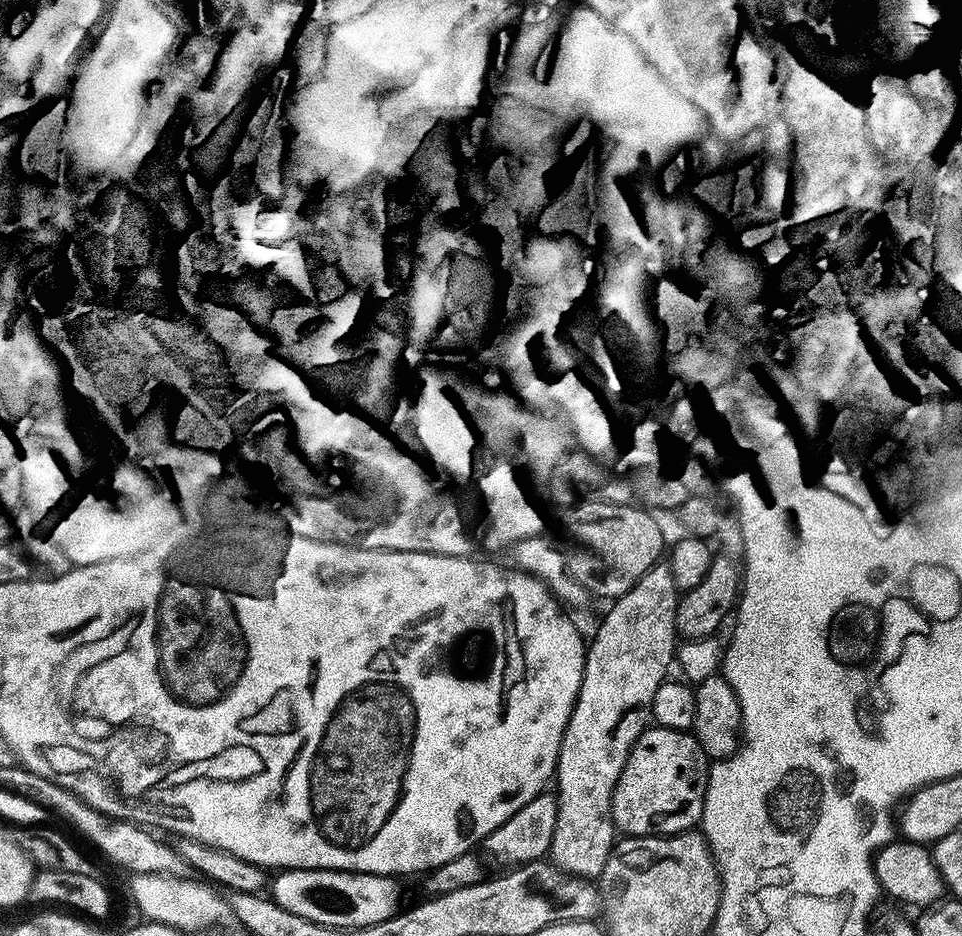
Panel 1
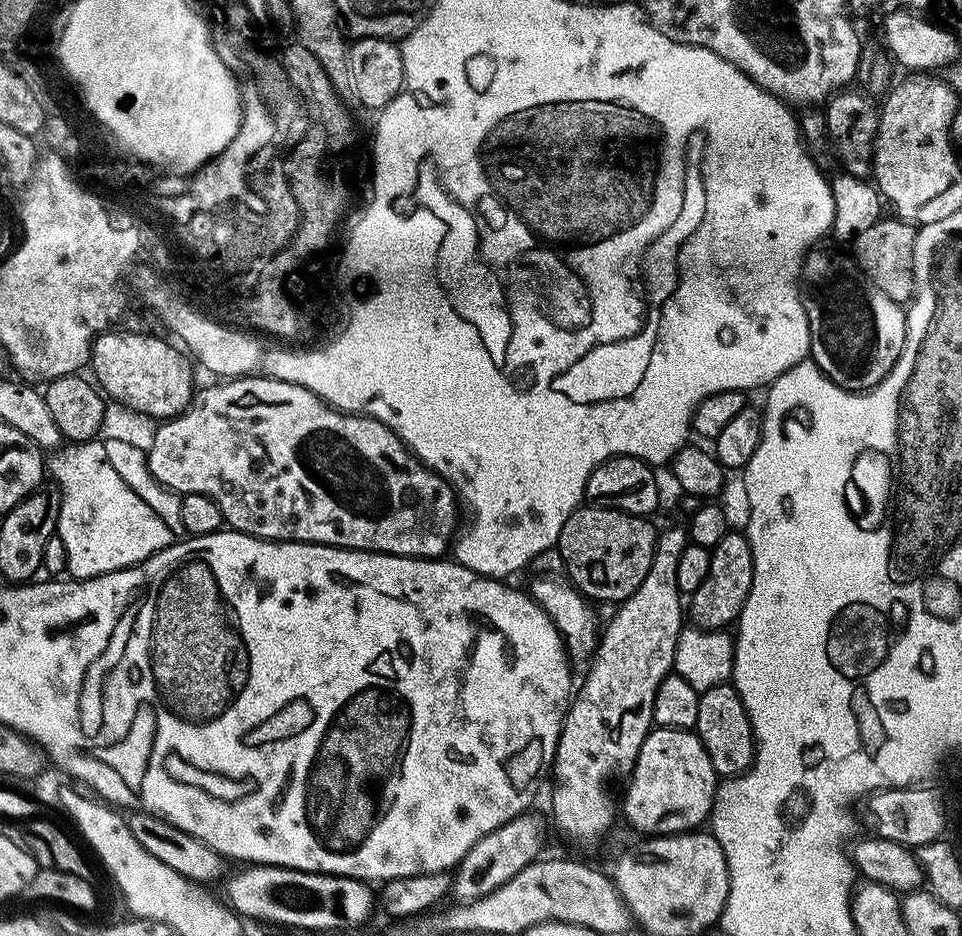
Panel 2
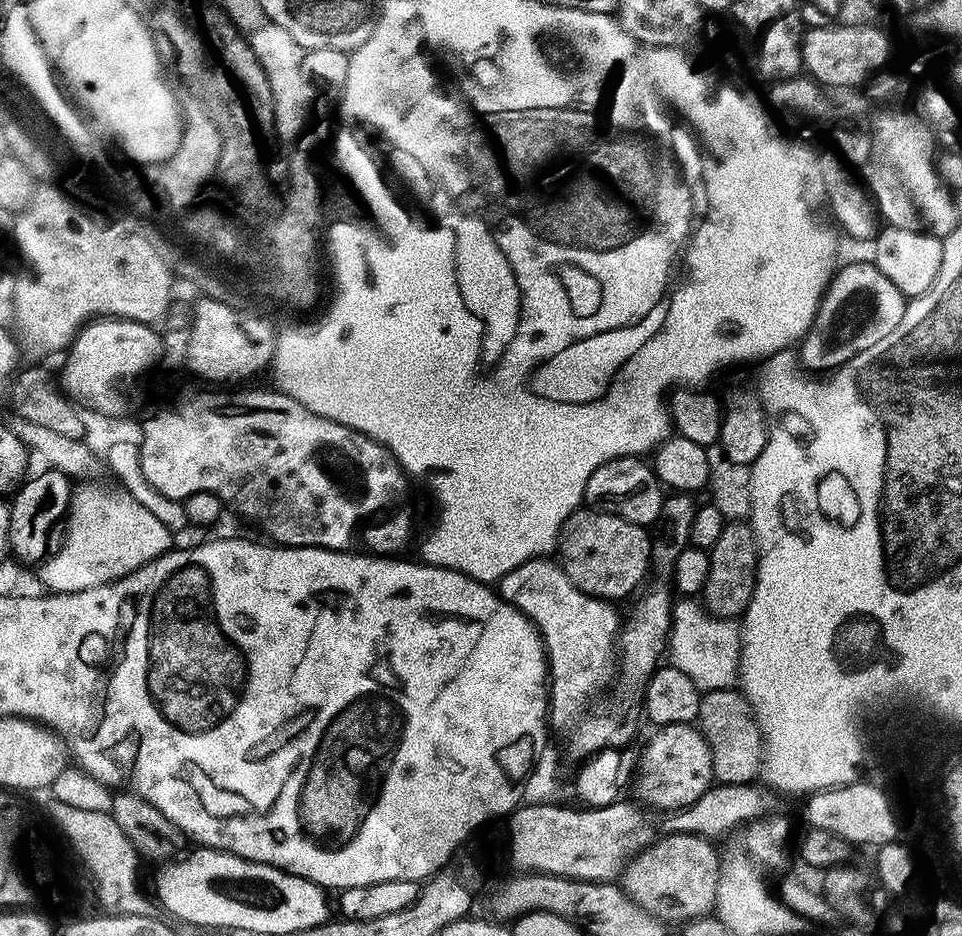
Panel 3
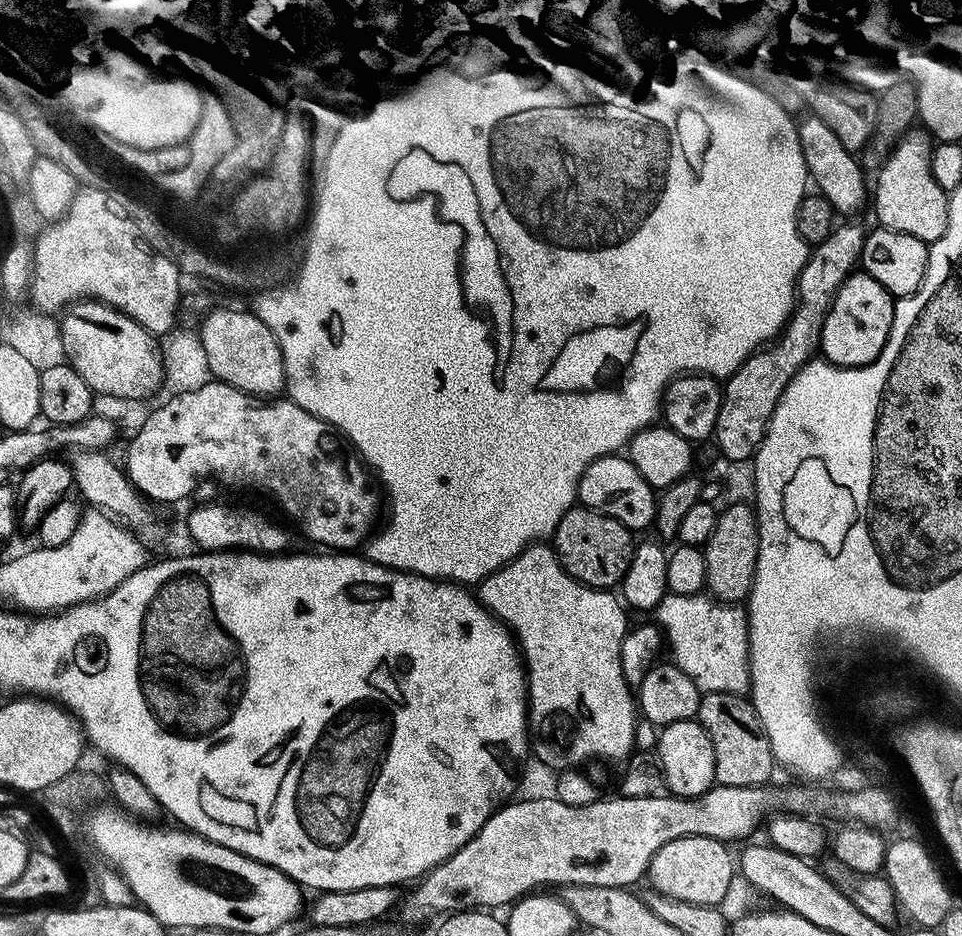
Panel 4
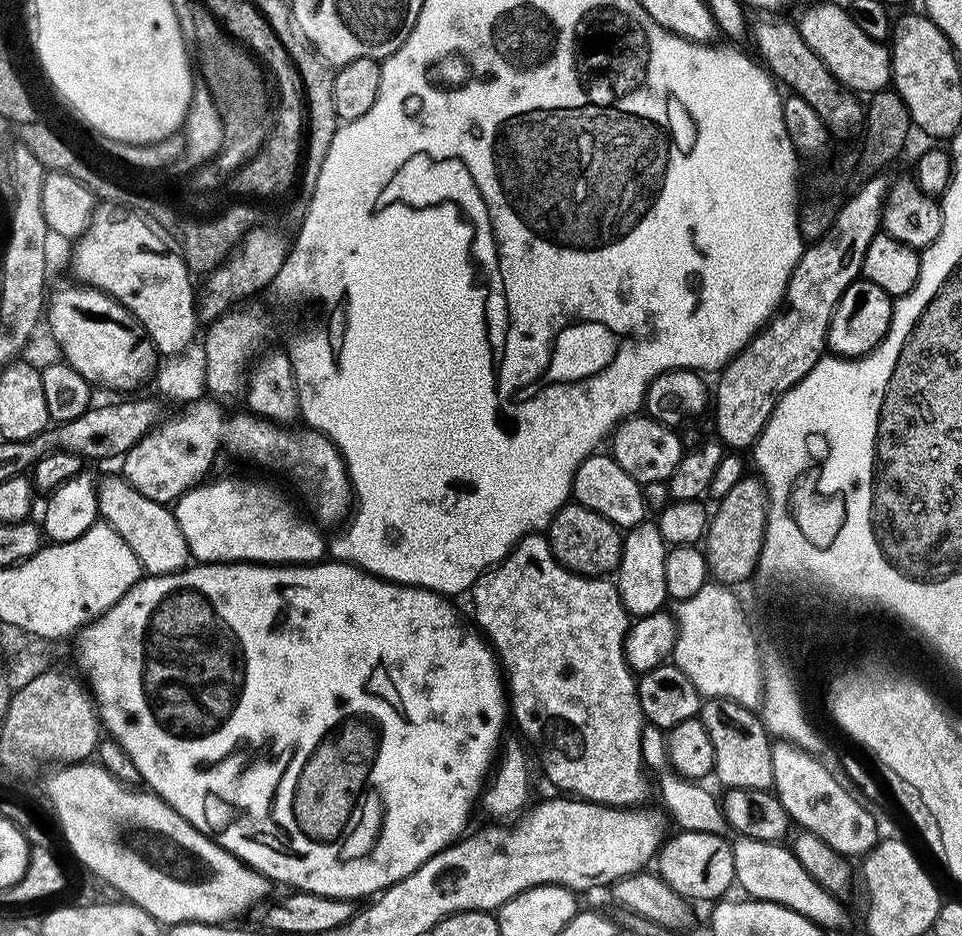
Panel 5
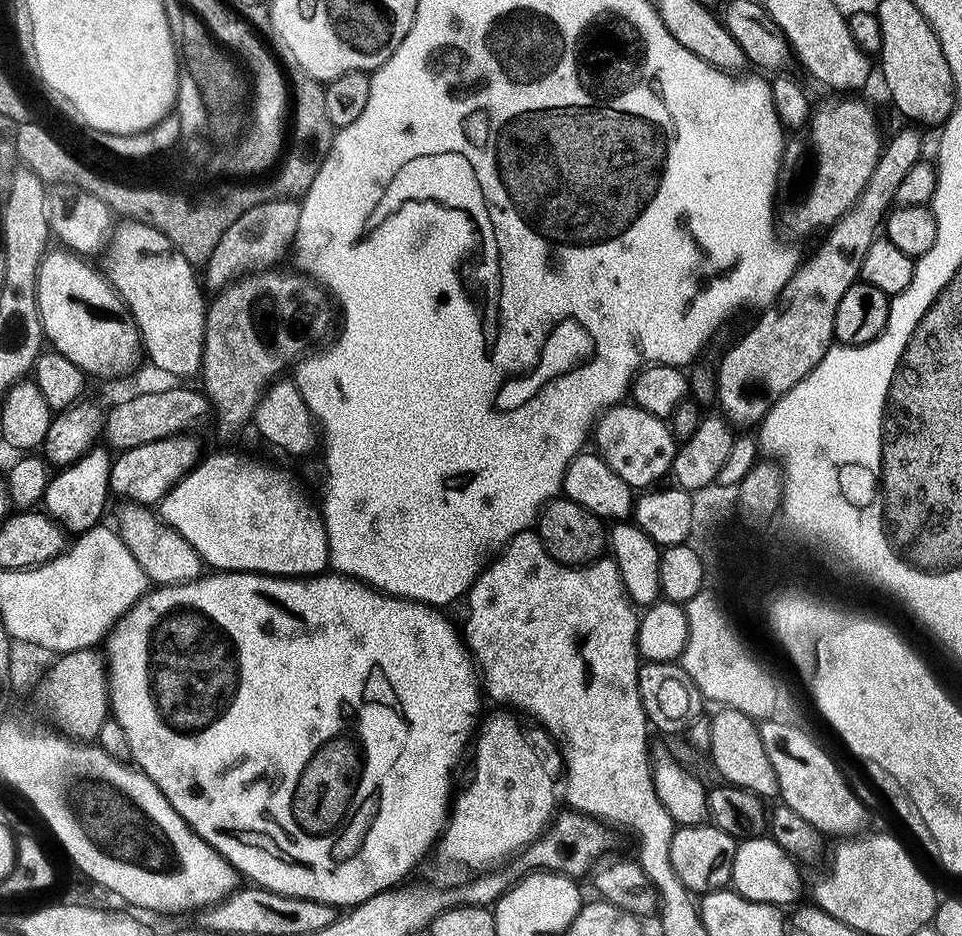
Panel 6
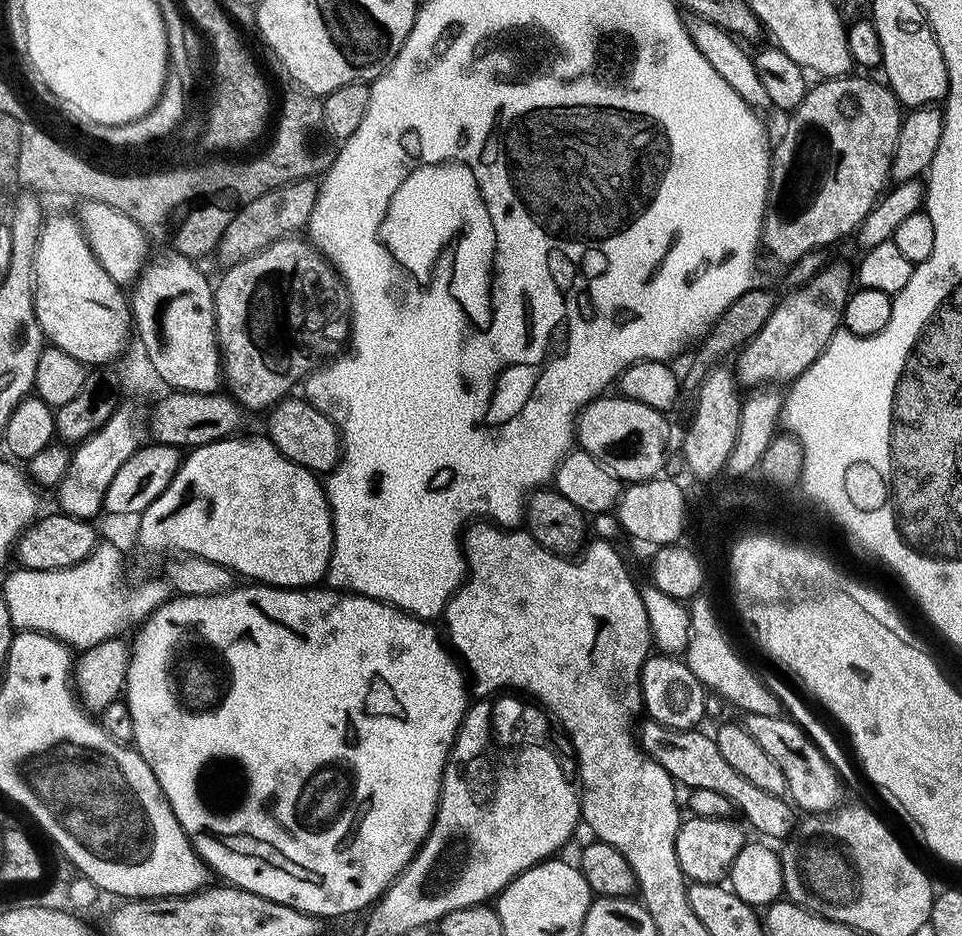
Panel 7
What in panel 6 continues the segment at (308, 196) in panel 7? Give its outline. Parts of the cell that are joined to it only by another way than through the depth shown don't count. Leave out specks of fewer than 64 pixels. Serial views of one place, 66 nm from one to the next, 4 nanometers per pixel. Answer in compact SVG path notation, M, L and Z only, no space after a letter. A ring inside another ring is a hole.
M292 198L269 201L246 210L222 234L222 238L204 265L202 278L209 291L217 292L250 272L263 271L280 262L280 258L293 245L301 218L300 202Z

